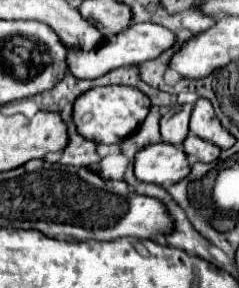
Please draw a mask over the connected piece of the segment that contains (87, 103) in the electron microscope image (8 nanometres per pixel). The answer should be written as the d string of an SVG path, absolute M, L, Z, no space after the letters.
M100 86L82 94L74 104L78 132L98 144L118 144L138 130L150 112L150 98L132 86Z

